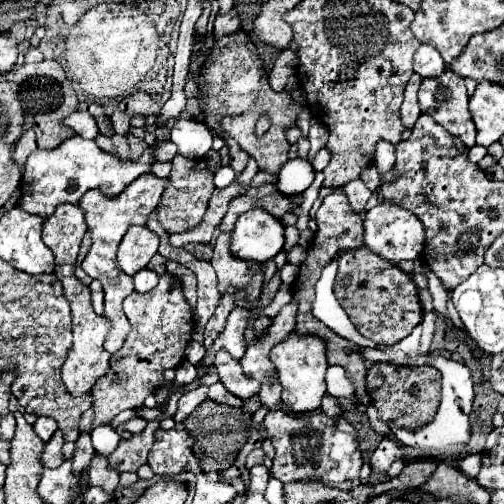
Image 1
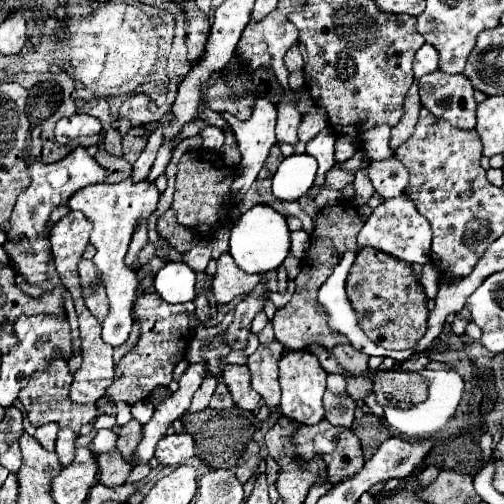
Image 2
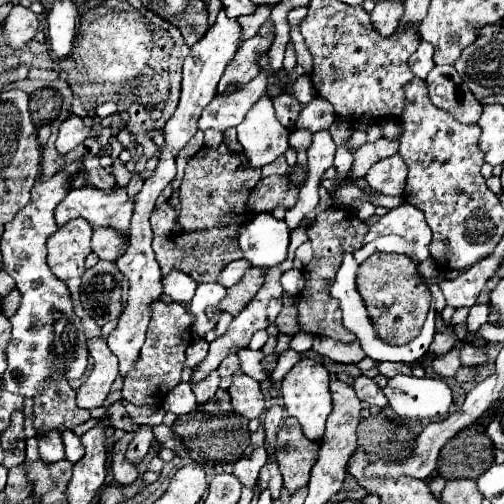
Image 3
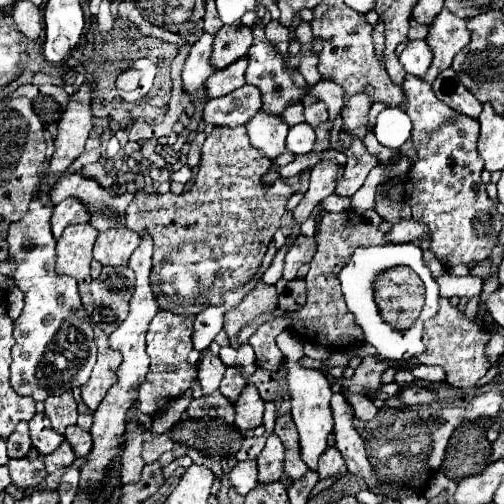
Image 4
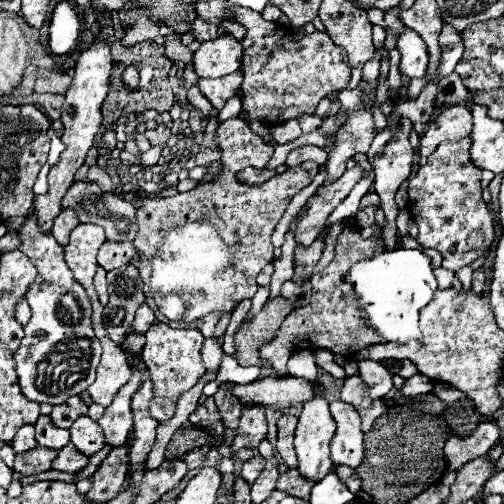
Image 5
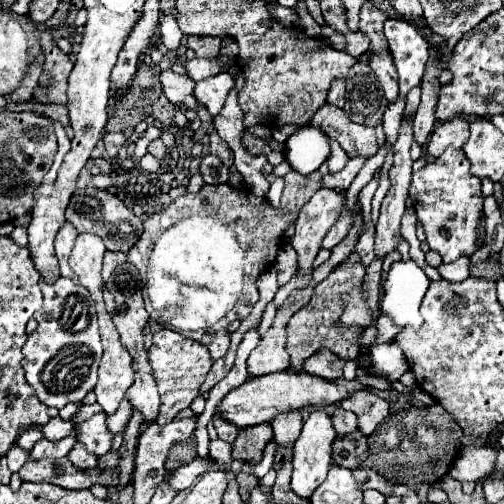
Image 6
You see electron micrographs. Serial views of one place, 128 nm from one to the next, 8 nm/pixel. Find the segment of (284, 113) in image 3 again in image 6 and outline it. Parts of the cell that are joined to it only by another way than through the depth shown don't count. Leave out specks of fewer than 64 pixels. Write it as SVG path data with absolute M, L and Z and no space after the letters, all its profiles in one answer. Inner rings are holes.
M324 104L312 118L312 126L320 128L328 136L336 138L338 144L350 156L372 156L376 154L376 134L372 128L348 122L348 116L330 104Z

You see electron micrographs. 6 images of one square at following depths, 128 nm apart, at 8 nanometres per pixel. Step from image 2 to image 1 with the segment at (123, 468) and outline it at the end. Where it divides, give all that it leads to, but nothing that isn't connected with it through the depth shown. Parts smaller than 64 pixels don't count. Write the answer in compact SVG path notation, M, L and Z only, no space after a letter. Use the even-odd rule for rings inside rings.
M94 458L86 470L86 484L88 486L100 486L104 492L112 494L118 486L118 472L108 466L108 462L102 458Z

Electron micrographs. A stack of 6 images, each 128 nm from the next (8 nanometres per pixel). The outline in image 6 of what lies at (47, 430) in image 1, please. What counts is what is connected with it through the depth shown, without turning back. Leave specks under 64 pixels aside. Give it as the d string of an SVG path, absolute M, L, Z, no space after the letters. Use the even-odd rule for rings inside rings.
M80 442L74 444L74 448L68 452L68 458L72 460L72 466L76 466L76 468L94 468L96 460L98 460L94 454L86 452L86 448Z

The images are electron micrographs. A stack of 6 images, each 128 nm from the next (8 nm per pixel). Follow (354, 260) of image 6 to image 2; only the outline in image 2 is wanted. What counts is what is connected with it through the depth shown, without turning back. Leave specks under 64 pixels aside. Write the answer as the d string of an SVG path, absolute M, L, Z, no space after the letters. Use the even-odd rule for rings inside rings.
M348 202L332 204L332 206L326 206L326 208L322 208L318 212L318 216L314 220L314 230L310 234L310 248L308 248L306 256L300 262L302 272L296 276L296 290L292 294L292 300L284 308L280 308L276 312L276 316L274 316L274 320L272 320L274 332L276 332L276 340L280 340L286 348L296 350L296 348L306 348L308 344L320 344L352 376L362 376L364 372L368 372L368 356L358 352L356 348L352 348L342 334L332 332L328 328L324 310L316 302L316 296L318 296L318 288L332 274L332 266L336 266L336 262L340 262L340 256L346 250L350 250L350 248L358 248L356 236L358 236L362 224L364 222L358 216L356 208L352 204L348 204ZM334 232L338 232L338 234L334 234Z

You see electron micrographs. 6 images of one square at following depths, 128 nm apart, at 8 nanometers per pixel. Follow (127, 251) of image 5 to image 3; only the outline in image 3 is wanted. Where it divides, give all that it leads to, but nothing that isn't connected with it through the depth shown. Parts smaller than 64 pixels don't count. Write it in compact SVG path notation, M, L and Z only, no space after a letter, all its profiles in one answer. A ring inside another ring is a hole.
M98 228L94 234L92 234L92 250L102 258L102 260L110 260L110 262L116 262L124 250L126 250L126 244L128 244L128 238L126 236L120 236L118 232L114 230L102 230Z

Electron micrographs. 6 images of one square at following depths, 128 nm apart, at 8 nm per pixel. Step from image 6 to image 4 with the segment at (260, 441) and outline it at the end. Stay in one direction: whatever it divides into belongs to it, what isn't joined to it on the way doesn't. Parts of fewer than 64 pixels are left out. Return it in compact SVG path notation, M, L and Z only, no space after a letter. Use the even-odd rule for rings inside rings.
M246 384L244 386L244 390L240 392L238 400L234 402L234 410L236 410L234 424L240 430L252 430L252 428L262 424L264 400L260 398L260 394L258 394L254 384Z

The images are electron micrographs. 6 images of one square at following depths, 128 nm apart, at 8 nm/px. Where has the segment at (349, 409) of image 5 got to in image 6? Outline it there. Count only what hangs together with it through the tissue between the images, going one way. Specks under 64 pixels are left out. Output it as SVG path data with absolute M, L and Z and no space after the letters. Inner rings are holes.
M336 408L336 412L332 414L332 424L336 434L342 438L346 434L352 434L358 430L358 418L354 412L346 412L342 408Z

